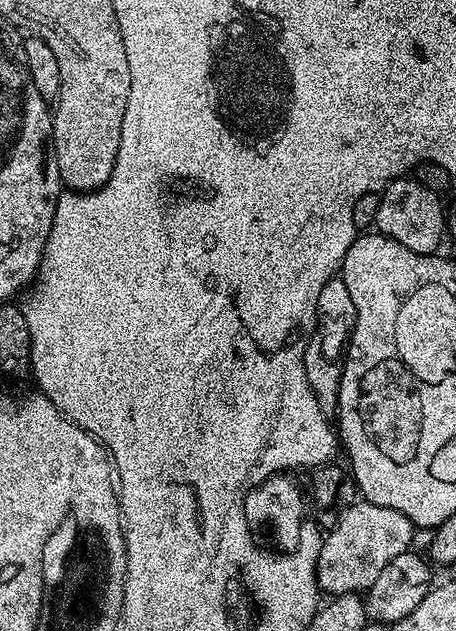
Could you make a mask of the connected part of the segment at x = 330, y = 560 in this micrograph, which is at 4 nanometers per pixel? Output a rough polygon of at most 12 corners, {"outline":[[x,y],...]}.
{"outline":[[363,499],[327,530],[316,583],[367,591],[413,548],[402,511]]}

